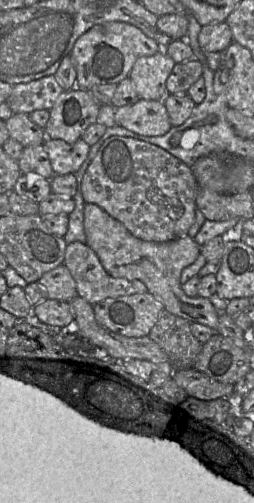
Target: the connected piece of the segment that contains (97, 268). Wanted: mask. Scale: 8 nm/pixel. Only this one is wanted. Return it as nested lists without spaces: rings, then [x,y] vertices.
[[[86,243],[67,244],[63,264],[75,281],[78,296],[92,305],[107,298],[148,292],[140,280],[116,278],[107,273],[97,254]]]

